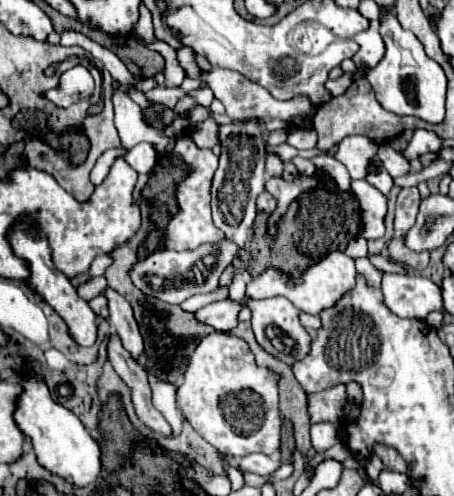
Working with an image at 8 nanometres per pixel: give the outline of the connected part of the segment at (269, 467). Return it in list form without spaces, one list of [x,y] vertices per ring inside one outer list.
[[[251,453],[239,461],[239,471],[245,473],[257,473],[257,475],[269,475],[281,465],[279,457],[269,457],[263,453]]]

